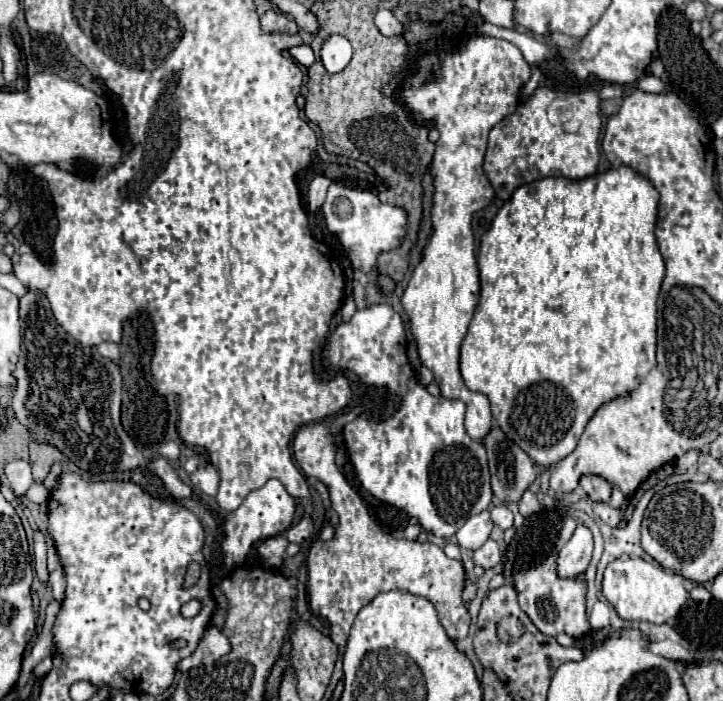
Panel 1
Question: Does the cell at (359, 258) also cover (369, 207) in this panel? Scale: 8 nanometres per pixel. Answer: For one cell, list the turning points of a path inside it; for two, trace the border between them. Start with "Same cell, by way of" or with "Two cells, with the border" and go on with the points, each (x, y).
Same cell, by way of (370, 233)

